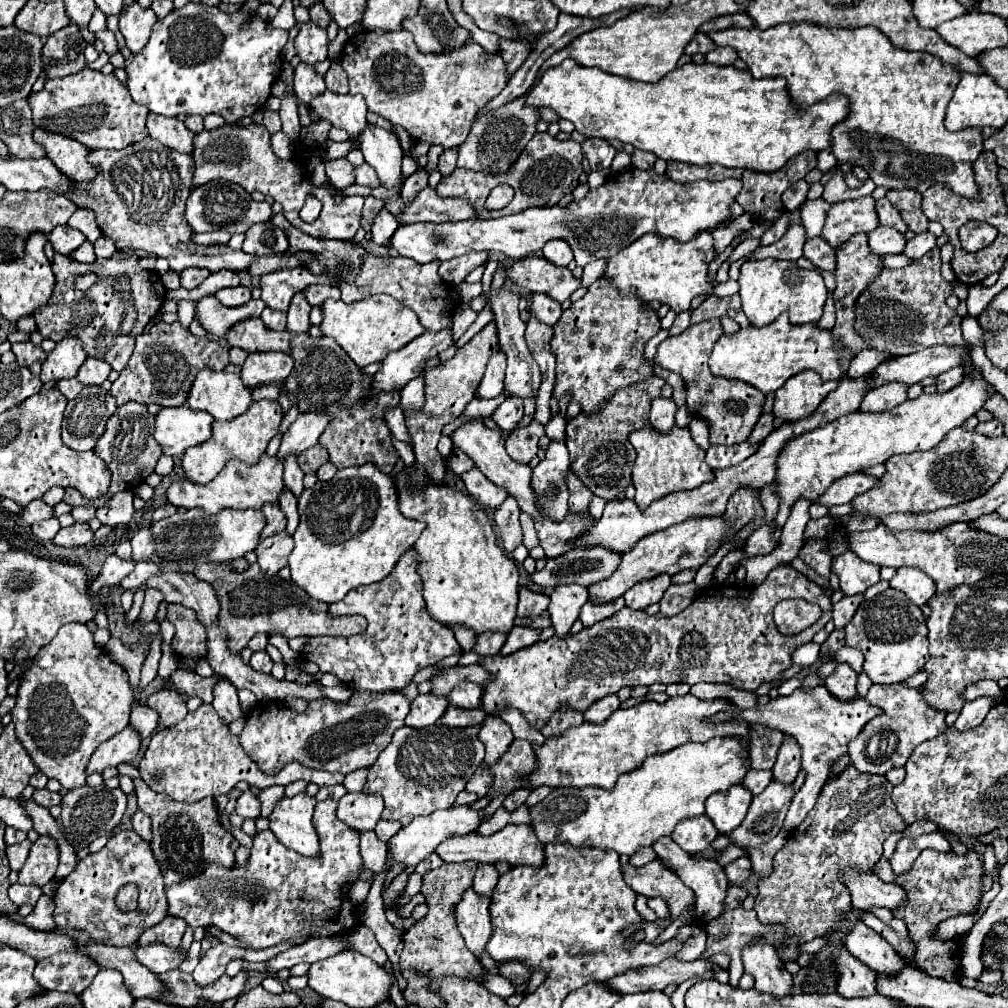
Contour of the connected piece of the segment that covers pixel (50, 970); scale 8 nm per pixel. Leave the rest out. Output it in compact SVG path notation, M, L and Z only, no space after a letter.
M58 954L40 960L34 968L34 980L48 988L60 992L82 994L90 986L98 972L98 964L78 954Z

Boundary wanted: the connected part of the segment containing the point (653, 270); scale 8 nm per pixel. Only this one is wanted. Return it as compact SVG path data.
M698 232L694 240L678 242L674 238L658 238L654 234L644 234L612 258L604 268L604 278L628 294L630 288L636 290L636 296L642 300L658 300L668 304L674 312L690 310L690 302L698 294L712 294L712 282L708 282L708 264L714 260L712 236L708 232Z

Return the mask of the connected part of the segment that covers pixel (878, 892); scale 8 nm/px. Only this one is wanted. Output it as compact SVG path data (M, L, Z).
M846 870L846 884L852 894L852 906L856 910L888 908L894 910L906 900L906 890L898 884L882 882L874 872L858 874L856 870Z

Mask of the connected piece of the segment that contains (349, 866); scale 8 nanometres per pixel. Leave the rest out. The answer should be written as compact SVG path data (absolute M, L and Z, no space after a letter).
M324 800L316 804L314 826L320 836L320 856L306 858L294 850L280 848L280 842L272 836L272 830L258 832L254 836L254 846L250 860L244 866L208 866L200 876L172 884L166 888L168 896L168 914L184 918L192 928L198 926L218 926L222 932L228 932L244 942L246 948L268 948L282 940L296 940L296 944L306 942L308 938L334 937L345 934L358 924L358 910L350 900L348 890L354 880L358 880L358 868L362 866L356 830L350 830L336 818L336 800Z

